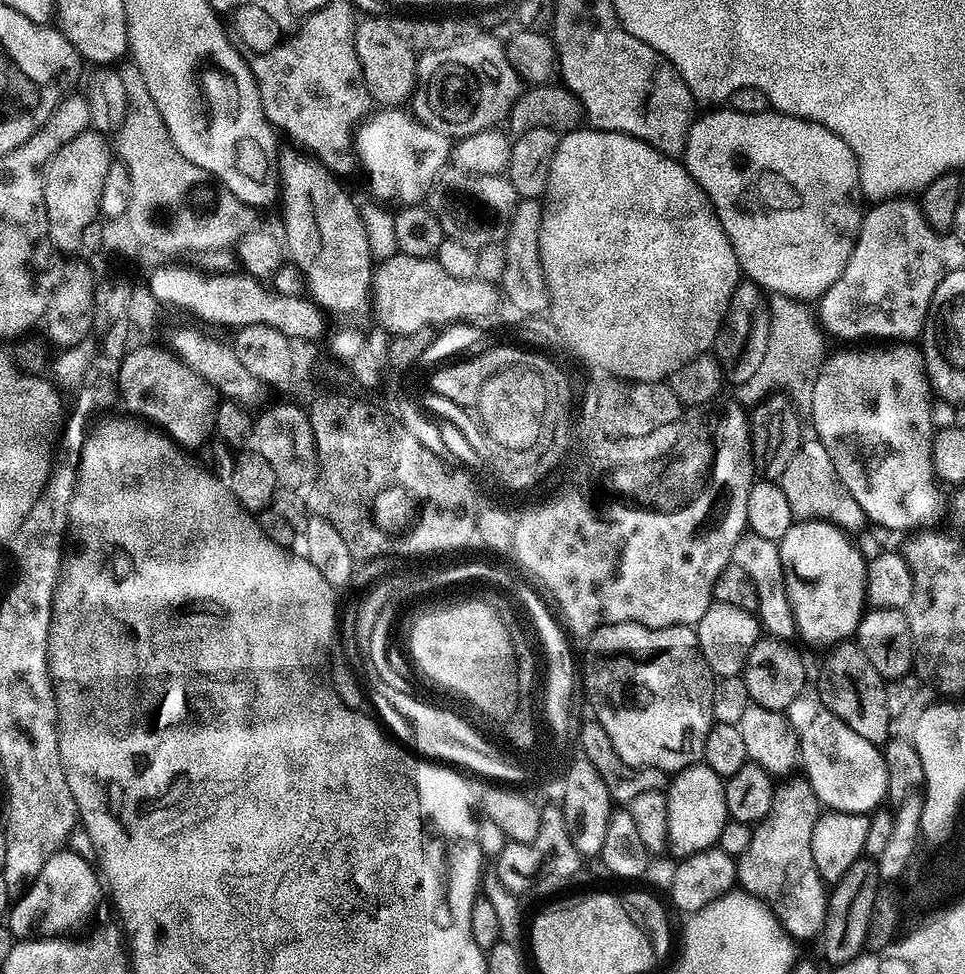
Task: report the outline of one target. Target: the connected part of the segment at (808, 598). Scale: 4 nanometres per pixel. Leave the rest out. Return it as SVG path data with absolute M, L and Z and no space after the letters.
M796 520L779 540L786 594L794 610L794 620L800 638L808 644L831 646L855 637L866 611L868 560L852 545L853 537L843 528L825 520Z

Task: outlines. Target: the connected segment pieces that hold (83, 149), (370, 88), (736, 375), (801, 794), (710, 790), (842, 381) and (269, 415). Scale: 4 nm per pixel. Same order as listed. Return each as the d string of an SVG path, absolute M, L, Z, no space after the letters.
M89 130L70 138L58 154L48 159L44 168L44 205L46 206L46 222L48 223L48 240L52 243L57 253L72 252L76 247L81 247L84 231L93 227L92 219L98 216L102 186L106 182L106 174L114 163L114 148L109 137L103 132Z
M360 18L356 22L354 46L362 66L362 78L370 98L380 106L400 106L409 99L416 79L417 57L413 49L397 40L384 18Z
M741 282L730 298L730 306L714 345L716 361L729 385L739 386L754 378L754 373L758 371L758 366L762 366L762 358L766 355L766 342L770 342L770 314L765 293L757 284Z
M791 779L788 788L780 787L773 791L772 808L766 818L752 828L750 846L736 860L736 878L739 887L747 895L768 905L773 916L780 922L780 927L793 941L812 940L821 935L828 909L828 892L824 879L814 866L814 854L810 854L810 834L814 834L814 822L822 815L822 805L808 785L807 779Z
M706 763L692 764L671 777L666 789L668 798L668 843L671 855L683 858L713 847L728 823L724 780Z
M896 342L891 346L852 346L849 352L836 352L833 354L825 355L824 364L820 368L820 373L818 374L818 382L814 382L814 390L812 391L812 411L810 413L810 419L812 419L812 428L814 431L815 439L820 440L822 442L822 446L826 446L826 454L830 454L830 462L834 462L834 470L838 470L838 478L842 478L842 482L846 486L846 490L850 490L850 494L854 494L854 499L858 501L858 506L862 506L862 510L864 511L865 517L869 521L872 520L876 524L881 524L884 528L889 528L892 532L908 532L911 533L913 530L911 528L916 528L919 524L932 524L936 519L939 518L940 515L944 512L944 496L940 493L940 488L942 489L941 481L938 479L936 474L936 467L934 466L934 462L932 461L932 437L934 435L934 429L932 423L930 422L930 406L932 405L932 401L934 399L934 393L932 390L931 384L928 382L928 373L924 371L924 361L922 359L922 352L919 347L912 348L916 346L908 345L904 342Z
M272 404L253 419L247 443L274 469L277 485L297 490L316 479L316 443L307 411L296 404Z

